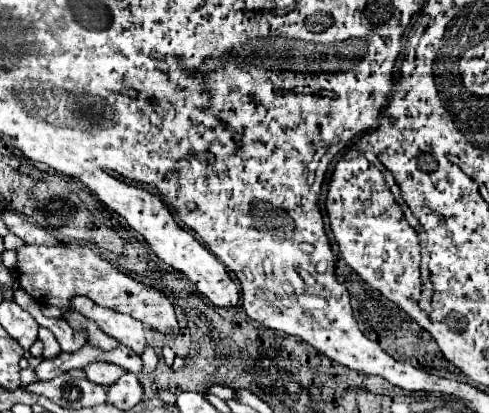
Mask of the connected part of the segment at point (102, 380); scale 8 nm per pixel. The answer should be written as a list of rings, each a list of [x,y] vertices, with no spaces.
[[[90,363],[90,367],[84,367],[84,373],[86,377],[92,381],[92,383],[98,383],[98,385],[112,385],[116,383],[126,371],[112,365],[112,363]]]

